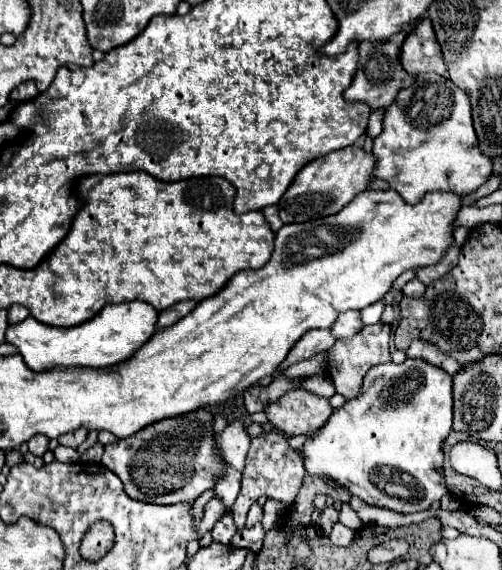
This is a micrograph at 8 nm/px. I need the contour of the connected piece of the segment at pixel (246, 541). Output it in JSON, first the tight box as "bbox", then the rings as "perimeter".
{"bbox":[232,523,264,553],"perimeter":[[[258,523],[254,525],[252,529],[240,529],[236,535],[234,535],[234,541],[232,545],[234,547],[244,547],[252,553],[258,553],[260,547],[262,547],[262,541],[264,541],[264,527]]]}

